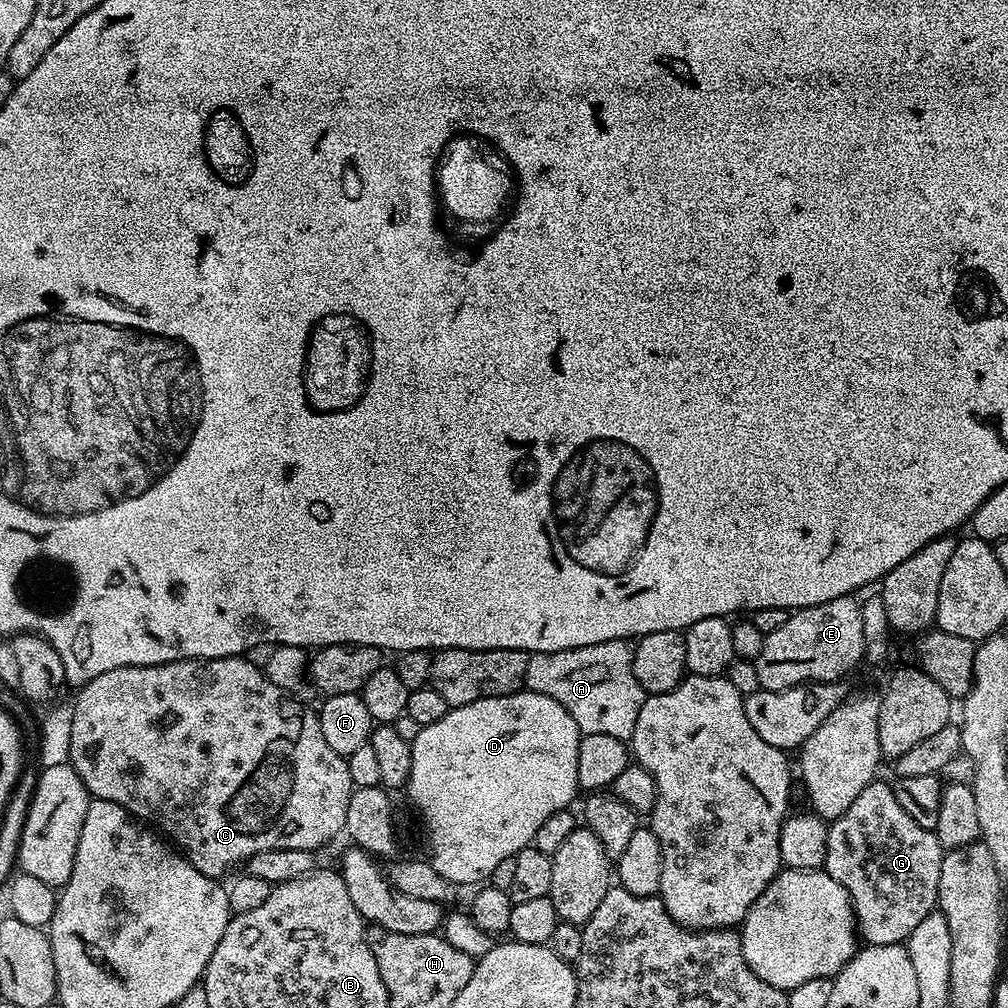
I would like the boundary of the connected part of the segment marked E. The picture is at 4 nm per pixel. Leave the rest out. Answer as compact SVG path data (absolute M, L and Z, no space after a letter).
M855 595L842 598L830 598L818 606L795 609L778 626L778 630L767 633L762 642L762 650L754 661L758 670L758 682L766 692L777 692L794 687L795 684L831 684L843 681L847 672L855 670L865 659L865 647L862 630L861 601Z

